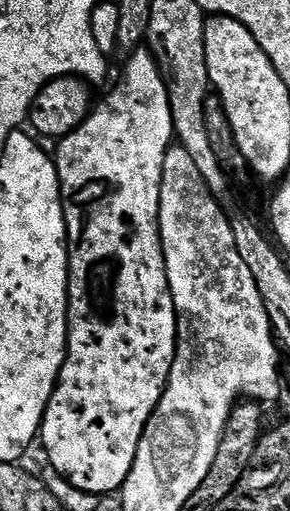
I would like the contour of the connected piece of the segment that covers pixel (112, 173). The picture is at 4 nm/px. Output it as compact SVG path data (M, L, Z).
M139 49L129 56L126 72L122 75L122 83L118 83L102 99L102 104L95 106L86 120L67 135L58 139L58 151L53 157L58 170L58 180L62 190L62 208L66 218L66 238L70 253L70 308L68 309L68 325L70 338L66 340L66 364L60 369L58 383L50 398L48 409L42 418L40 447L46 450L46 459L75 487L86 495L110 495L121 492L124 481L136 461L136 449L140 445L140 437L160 401L174 364L174 354L178 348L178 314L174 308L174 298L168 285L166 262L162 252L160 237L160 181L164 169L166 151L175 142L174 126L172 125L172 109L168 105L168 89L166 78L158 60L149 50Z

